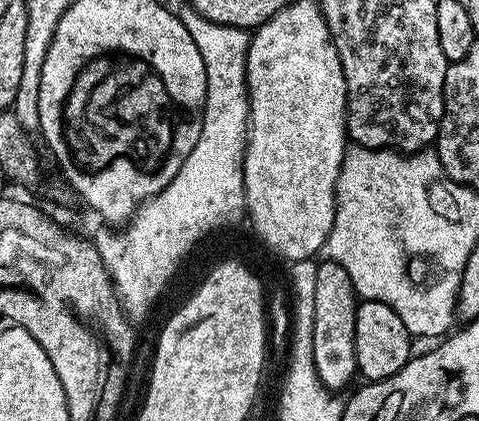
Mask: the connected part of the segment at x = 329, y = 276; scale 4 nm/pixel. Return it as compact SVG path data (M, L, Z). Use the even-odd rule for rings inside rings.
M325 258L315 270L315 310L313 311L313 333L311 350L317 377L321 385L330 390L341 390L358 375L355 354L355 314L359 297L347 270L334 260Z

